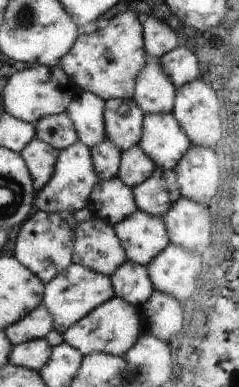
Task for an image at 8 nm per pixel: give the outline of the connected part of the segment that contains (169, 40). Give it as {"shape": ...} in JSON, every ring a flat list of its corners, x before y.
{"shape":[[145,16,144,40,150,57,159,59,174,50,178,47,178,39,176,33,164,22,155,16]]}

